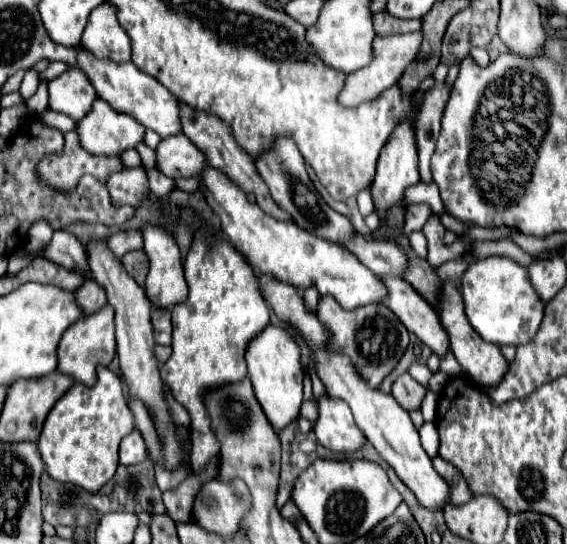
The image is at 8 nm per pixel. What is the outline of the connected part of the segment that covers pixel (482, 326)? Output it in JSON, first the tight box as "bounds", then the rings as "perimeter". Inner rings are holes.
{"bounds":[462,256,544,346],"perimeter":[[[490,256],[478,262],[472,262],[462,276],[462,296],[466,306],[466,316],[472,328],[492,344],[510,344],[524,346],[528,344],[544,318],[544,302],[536,294],[526,266],[518,264],[508,256]]]}

